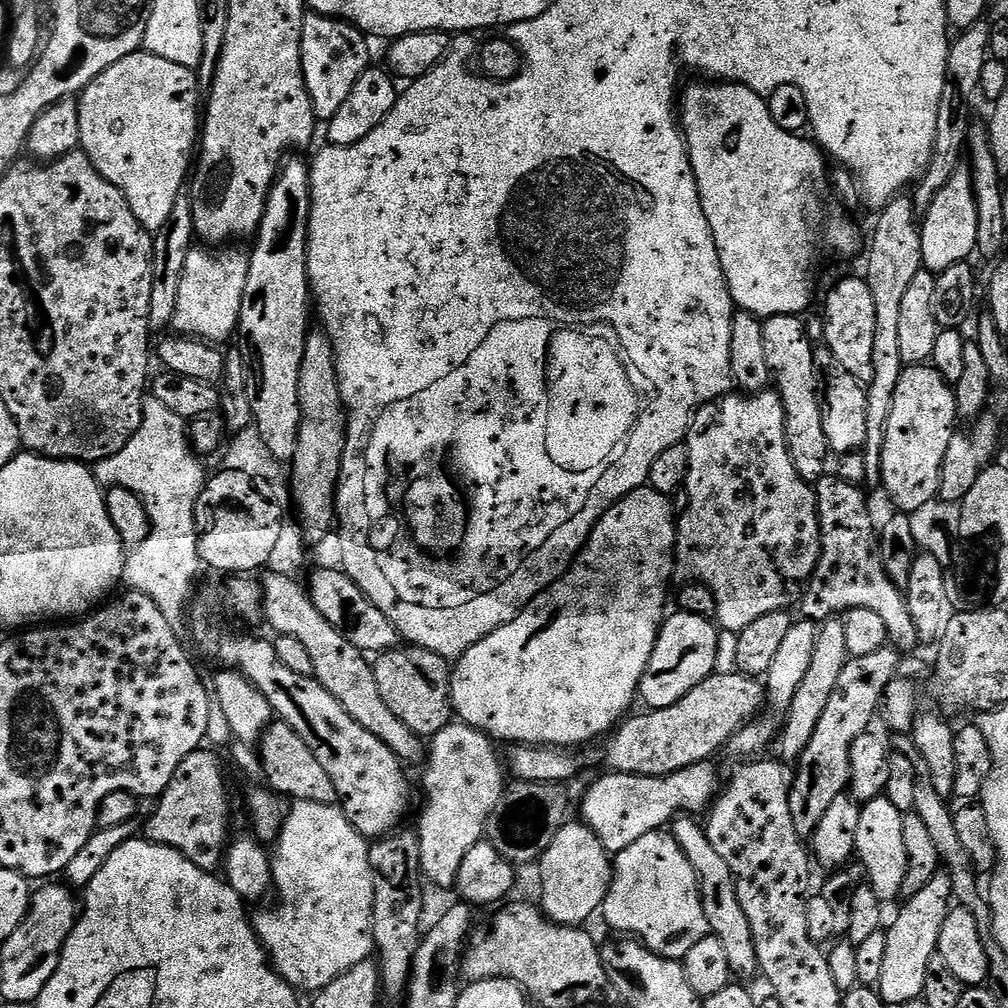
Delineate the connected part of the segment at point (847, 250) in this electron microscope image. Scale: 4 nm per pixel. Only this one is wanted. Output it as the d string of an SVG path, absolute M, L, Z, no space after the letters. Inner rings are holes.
M708 82L712 84L692 84L688 89L681 91L678 96L678 123L688 148L690 166L694 170L694 178L700 195L700 210L706 214L706 222L710 222L710 230L714 242L718 246L718 258L722 262L724 277L732 295L732 303L741 312L749 312L761 318L770 316L800 316L812 304L812 291L816 288L815 268L820 260L827 256L852 256L856 251L861 251L860 232L856 224L843 212L845 209L834 199L834 188L830 183L830 168L824 165L826 156L815 143L803 140L803 135L787 132L770 118L767 99L759 96L741 84L731 82Z

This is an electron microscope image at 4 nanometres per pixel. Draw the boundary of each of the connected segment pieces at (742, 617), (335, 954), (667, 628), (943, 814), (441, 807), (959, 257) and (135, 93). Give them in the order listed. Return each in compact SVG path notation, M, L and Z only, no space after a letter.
M775 390L751 394L729 394L721 396L713 403L703 404L693 416L692 425L688 427L686 443L690 454L690 470L686 485L688 505L678 516L674 572L679 579L681 576L681 581L705 584L716 599L715 619L719 627L726 631L740 633L746 630L746 626L750 626L750 622L762 618L762 614L774 614L791 609L801 599L802 589L812 577L812 571L816 568L820 557L820 519L816 513L816 493L813 485L804 480L798 474L798 470L794 470L794 462L790 458L790 450L786 442L782 398Z
M295 801L291 805L292 809L287 809L283 817L280 834L275 841L270 852L272 862L272 883L275 895L280 895L280 905L272 908L269 912L264 912L260 917L255 917L254 927L256 936L268 953L268 959L275 972L286 981L286 983L299 990L301 993L315 994L324 988L334 978L338 978L346 970L350 970L355 964L363 964L373 955L374 945L372 942L372 911L374 910L374 882L370 874L370 862L368 861L369 841L360 835L360 831L352 825L344 816L343 811L336 804L319 804L318 802Z
M676 610L672 616L669 615L664 623L660 625L660 633L654 646L654 654L650 654L650 662L640 679L639 699L645 700L649 709L665 708L674 706L678 698L686 698L698 682L702 682L707 676L713 675L715 670L715 658L717 657L719 631L717 625L712 620L698 618L698 614L686 614Z
M918 786L914 790L914 811L918 818L926 825L926 830L930 834L930 839L934 841L934 850L938 850L938 858L946 873L948 880L952 883L952 894L955 903L962 908L968 908L970 914L978 922L982 930L991 929L992 926L992 909L989 908L987 899L982 895L982 888L976 885L978 873L972 867L970 854L966 854L966 849L962 847L962 842L954 830L954 818L952 817L953 809L948 808L949 801L938 794L931 786Z
M463 722L447 724L438 735L431 737L430 744L432 749L429 752L427 749L426 763L423 765L424 813L420 816L420 828L418 827L420 838L418 868L427 883L429 880L440 888L451 889L458 878L458 866L462 866L462 858L466 858L466 854L470 854L474 845L485 839L488 817L504 795L506 768L502 763L501 753L500 756L496 753L497 745L492 737Z
M960 167L938 190L938 198L930 202L930 210L923 213L920 224L922 238L922 258L924 268L935 274L955 264L965 263L968 255L976 252L978 212L975 210L974 194L972 193L972 177L967 167Z
M143 50L110 66L79 93L80 148L128 199L134 218L155 234L185 191L202 132L202 89L197 73Z

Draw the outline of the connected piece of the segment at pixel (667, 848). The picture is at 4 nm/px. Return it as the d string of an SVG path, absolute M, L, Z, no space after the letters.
M661 830L642 834L634 846L626 846L626 850L615 853L612 865L612 884L608 887L608 893L604 899L602 917L616 932L624 932L625 937L635 937L645 948L649 948L654 954L658 954L664 960L683 961L686 954L690 954L693 946L698 946L702 938L710 935L708 923L702 910L702 902L698 891L698 881L694 866L690 866L690 860L686 854L682 854L682 848L672 836L671 831Z

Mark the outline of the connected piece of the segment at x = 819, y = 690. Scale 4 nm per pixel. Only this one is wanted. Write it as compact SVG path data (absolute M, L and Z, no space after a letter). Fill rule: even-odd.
M833 618L823 621L816 634L810 667L806 670L787 712L782 716L782 727L778 732L778 744L780 740L778 756L781 761L795 762L799 760L802 750L806 750L810 737L814 735L814 726L818 726L818 721L821 720L822 713L829 702L830 694L838 683L838 677L842 675L842 666L846 666L849 658L843 619Z

